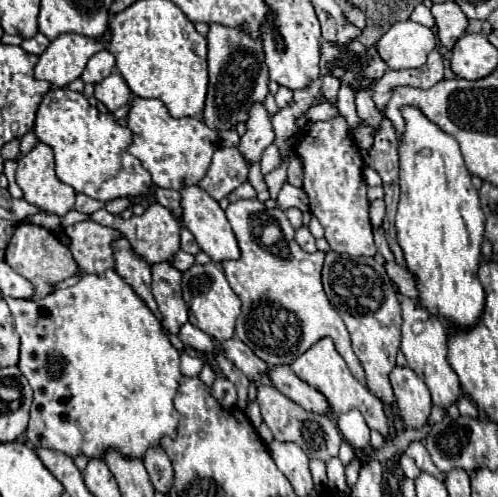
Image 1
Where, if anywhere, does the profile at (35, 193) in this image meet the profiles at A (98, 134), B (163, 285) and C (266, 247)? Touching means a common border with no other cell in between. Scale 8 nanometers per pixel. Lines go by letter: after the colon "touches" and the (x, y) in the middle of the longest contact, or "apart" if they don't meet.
A: touches (54, 166)
B: apart
C: apart

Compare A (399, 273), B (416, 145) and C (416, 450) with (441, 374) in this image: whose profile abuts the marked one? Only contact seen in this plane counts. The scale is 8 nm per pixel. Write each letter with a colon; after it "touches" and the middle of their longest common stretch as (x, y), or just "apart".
A: touches (403, 293)
B: touches (426, 310)
C: apart

